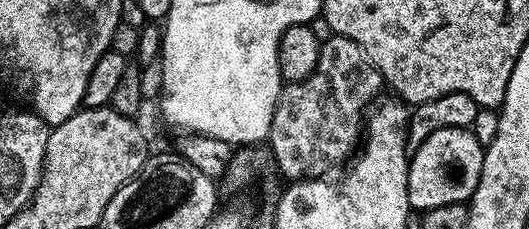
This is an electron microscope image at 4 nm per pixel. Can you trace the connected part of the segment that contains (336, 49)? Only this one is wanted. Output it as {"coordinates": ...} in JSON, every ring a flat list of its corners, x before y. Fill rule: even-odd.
{"coordinates":[[332,34,326,37,321,40,319,62,315,62,315,70,311,70,311,74,303,82,285,84,273,111,267,148,271,153,275,168,277,164,278,170,286,176,286,181,289,182,316,180,324,177,328,173,325,172,328,168,341,163,344,165,354,155,362,139,363,125,366,123,371,105,382,95,380,94,381,88,383,89,381,75,377,67,365,57,365,51,355,42,351,42,351,38]]}

